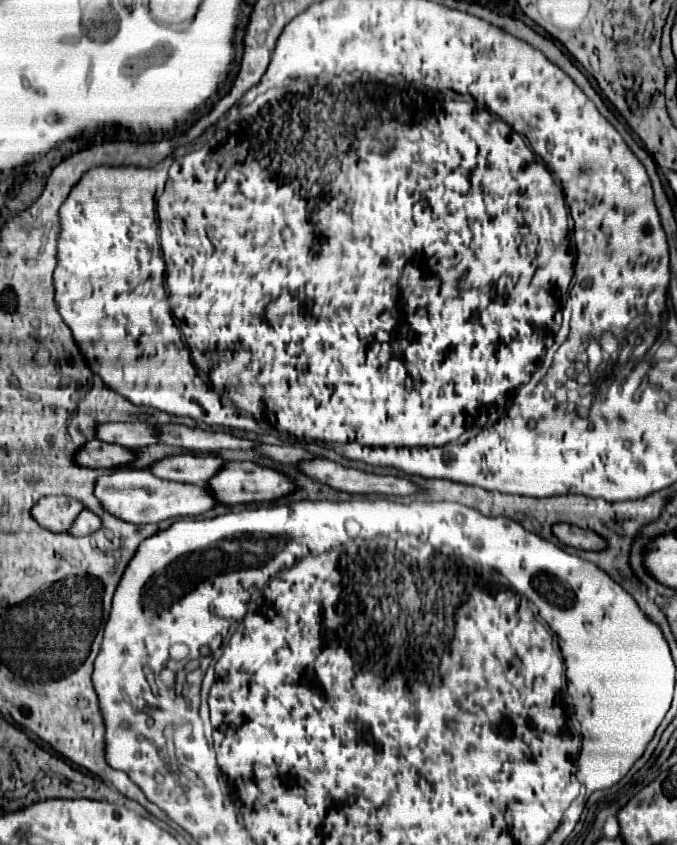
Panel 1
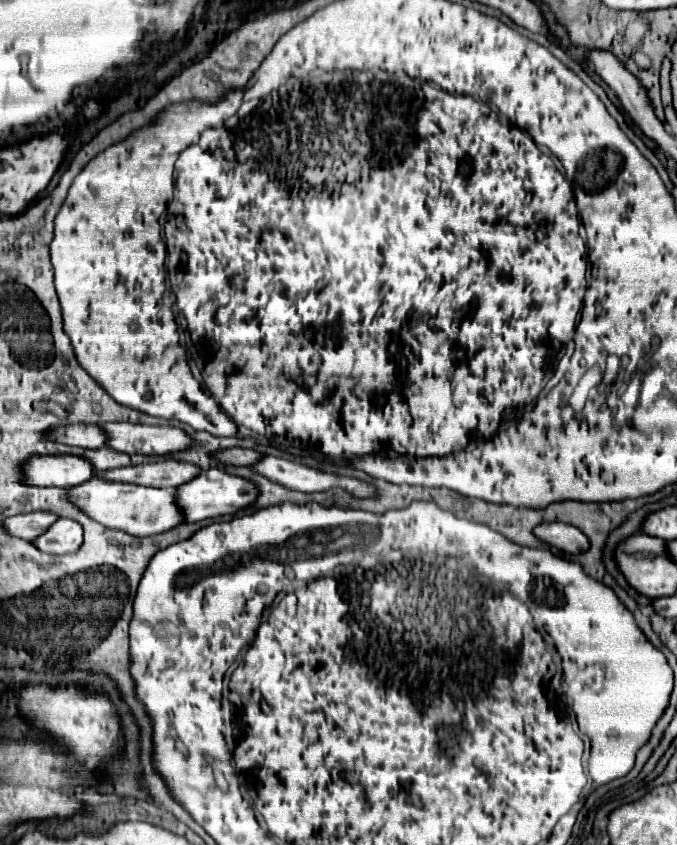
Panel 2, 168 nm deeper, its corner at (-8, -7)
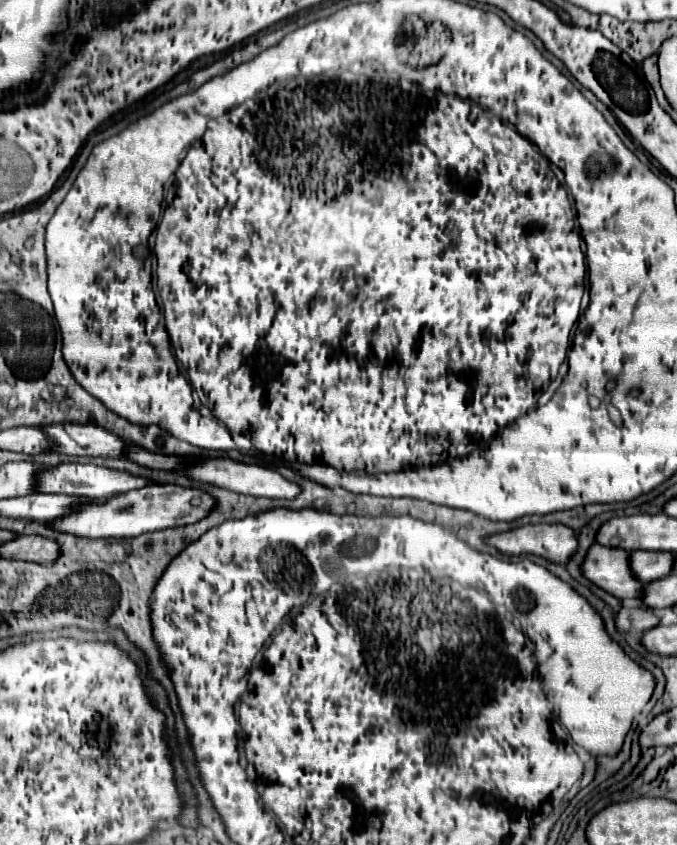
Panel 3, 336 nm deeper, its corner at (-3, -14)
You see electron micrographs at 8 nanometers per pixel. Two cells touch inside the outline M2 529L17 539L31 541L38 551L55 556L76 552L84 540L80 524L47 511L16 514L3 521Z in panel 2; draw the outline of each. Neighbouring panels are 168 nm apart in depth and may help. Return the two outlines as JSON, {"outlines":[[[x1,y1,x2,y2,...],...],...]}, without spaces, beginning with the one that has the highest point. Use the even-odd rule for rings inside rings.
{"outlines":[[[47,511,16,514,3,521,2,529,17,539,32,541,45,532,47,527,57,519,56,515]],[[58,517,45,532,31,541,44,554,64,556,80,549,84,540,83,527,68,518]]]}

